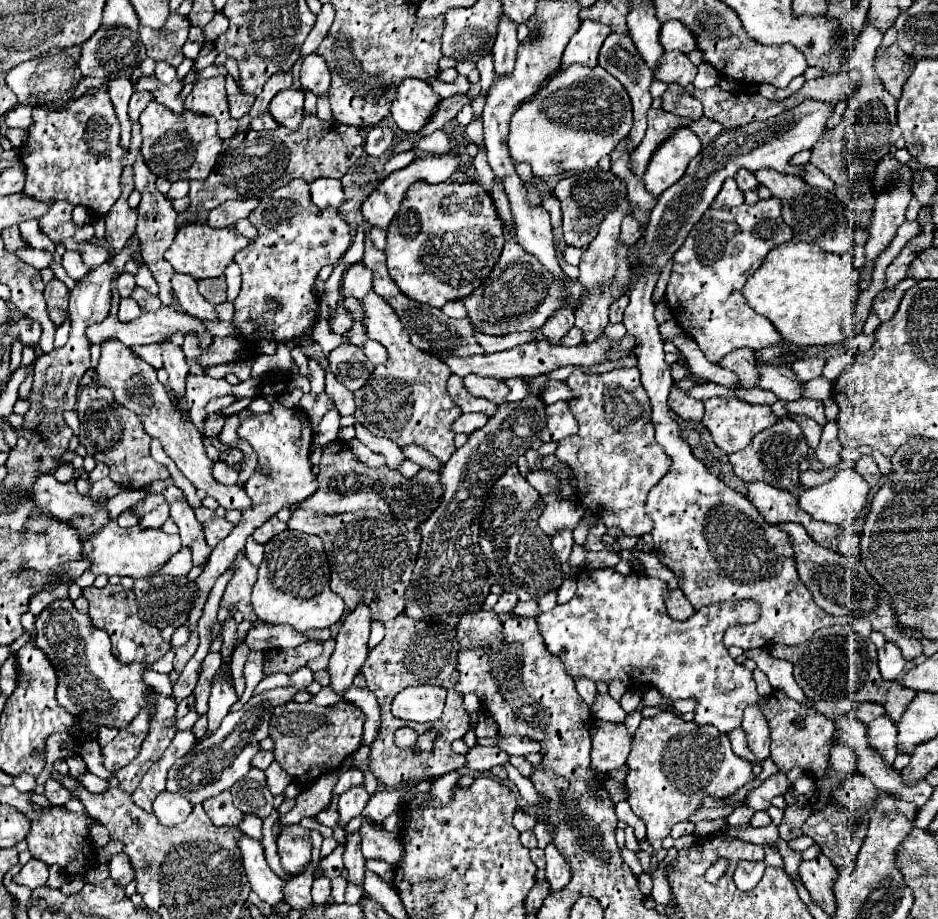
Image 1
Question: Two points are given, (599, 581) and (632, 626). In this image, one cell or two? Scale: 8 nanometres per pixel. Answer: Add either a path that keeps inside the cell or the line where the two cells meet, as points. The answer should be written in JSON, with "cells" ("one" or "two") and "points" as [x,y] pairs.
{"cells":"one","points":[[628,624]]}

